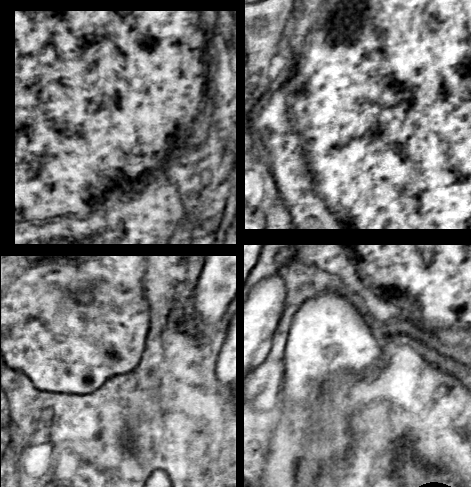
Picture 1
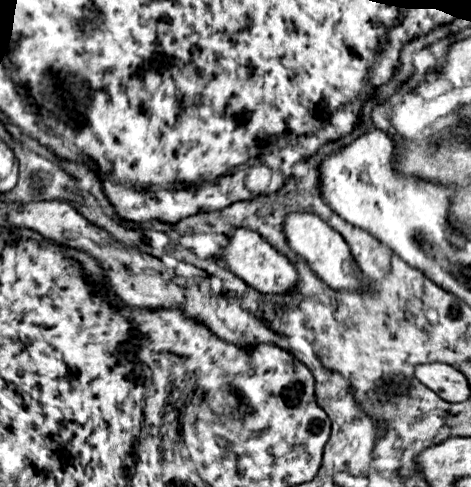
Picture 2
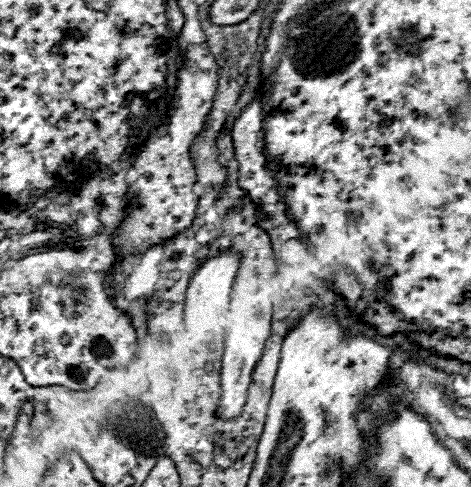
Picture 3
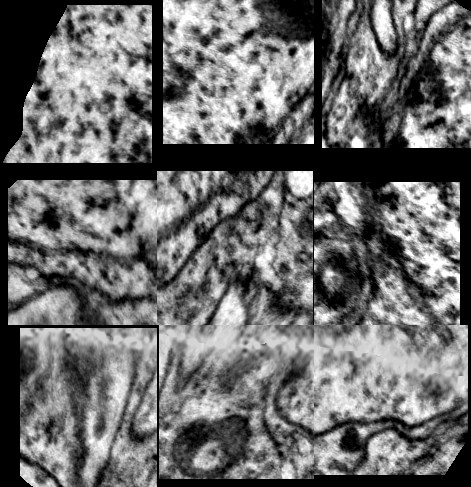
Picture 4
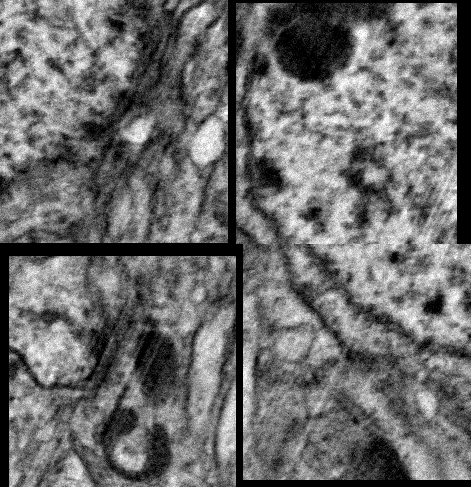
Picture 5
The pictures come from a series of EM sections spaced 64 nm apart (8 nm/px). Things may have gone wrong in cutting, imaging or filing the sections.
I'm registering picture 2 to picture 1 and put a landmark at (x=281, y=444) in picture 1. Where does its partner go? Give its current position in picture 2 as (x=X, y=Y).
(x=425, y=254)

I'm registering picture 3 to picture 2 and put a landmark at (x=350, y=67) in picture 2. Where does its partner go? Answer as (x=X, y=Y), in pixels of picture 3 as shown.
(x=444, y=303)

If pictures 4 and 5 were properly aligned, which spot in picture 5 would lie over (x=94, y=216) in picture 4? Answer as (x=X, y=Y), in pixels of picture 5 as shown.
(x=402, y=281)

